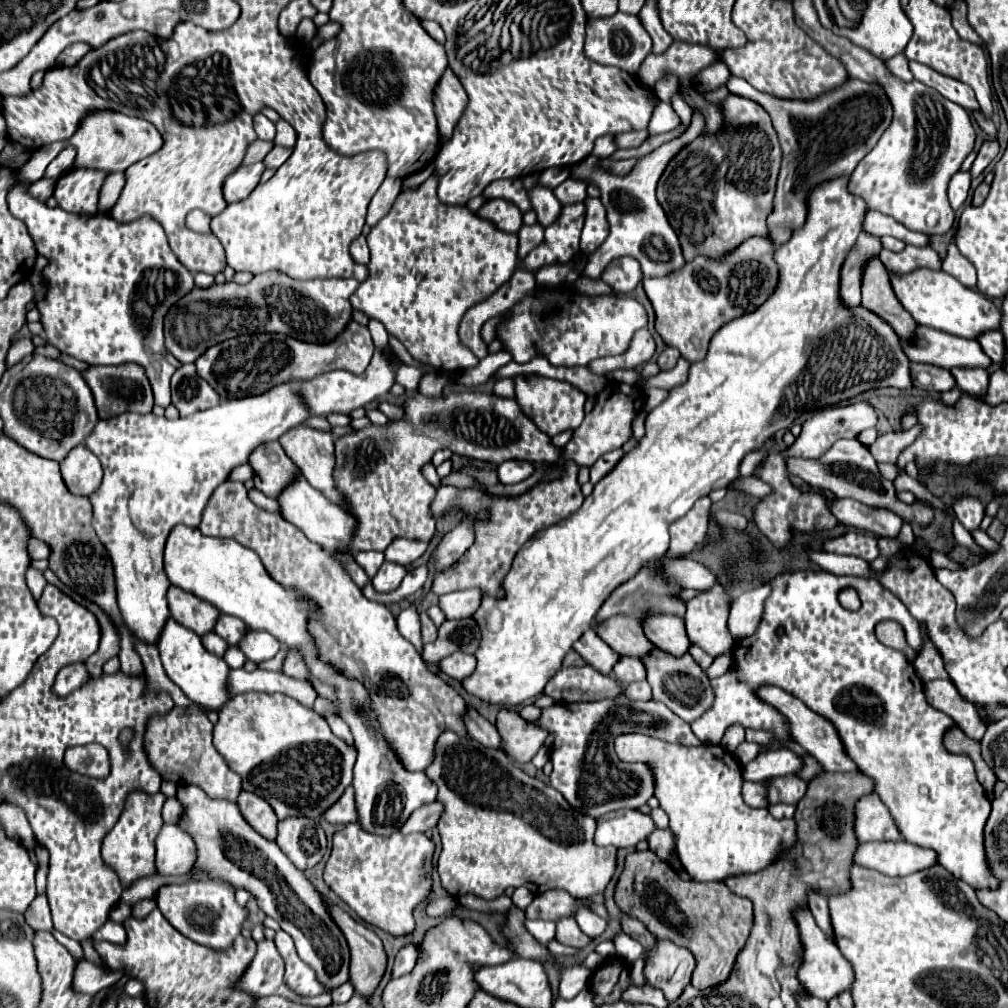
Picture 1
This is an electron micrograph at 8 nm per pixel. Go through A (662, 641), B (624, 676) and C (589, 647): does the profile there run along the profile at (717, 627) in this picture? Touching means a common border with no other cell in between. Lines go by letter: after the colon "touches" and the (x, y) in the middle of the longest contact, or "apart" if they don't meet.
A: touches (686, 632)
B: apart
C: apart

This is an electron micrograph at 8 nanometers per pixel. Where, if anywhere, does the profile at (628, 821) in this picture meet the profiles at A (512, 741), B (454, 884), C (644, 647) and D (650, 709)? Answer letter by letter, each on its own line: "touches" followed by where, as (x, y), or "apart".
A: apart
B: touches (596, 842)
C: apart
D: touches (617, 809)

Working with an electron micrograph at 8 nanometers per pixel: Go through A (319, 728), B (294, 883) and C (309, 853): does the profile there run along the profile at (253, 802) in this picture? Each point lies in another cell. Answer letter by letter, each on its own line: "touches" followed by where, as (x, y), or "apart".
A: touches (265, 801)
B: touches (251, 825)
C: touches (277, 830)

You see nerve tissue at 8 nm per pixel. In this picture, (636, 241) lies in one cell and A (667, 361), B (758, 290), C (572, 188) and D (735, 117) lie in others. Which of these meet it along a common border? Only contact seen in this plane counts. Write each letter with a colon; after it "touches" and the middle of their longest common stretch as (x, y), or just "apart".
A: apart
B: touches (664, 276)
C: touches (579, 180)
D: touches (667, 216)

